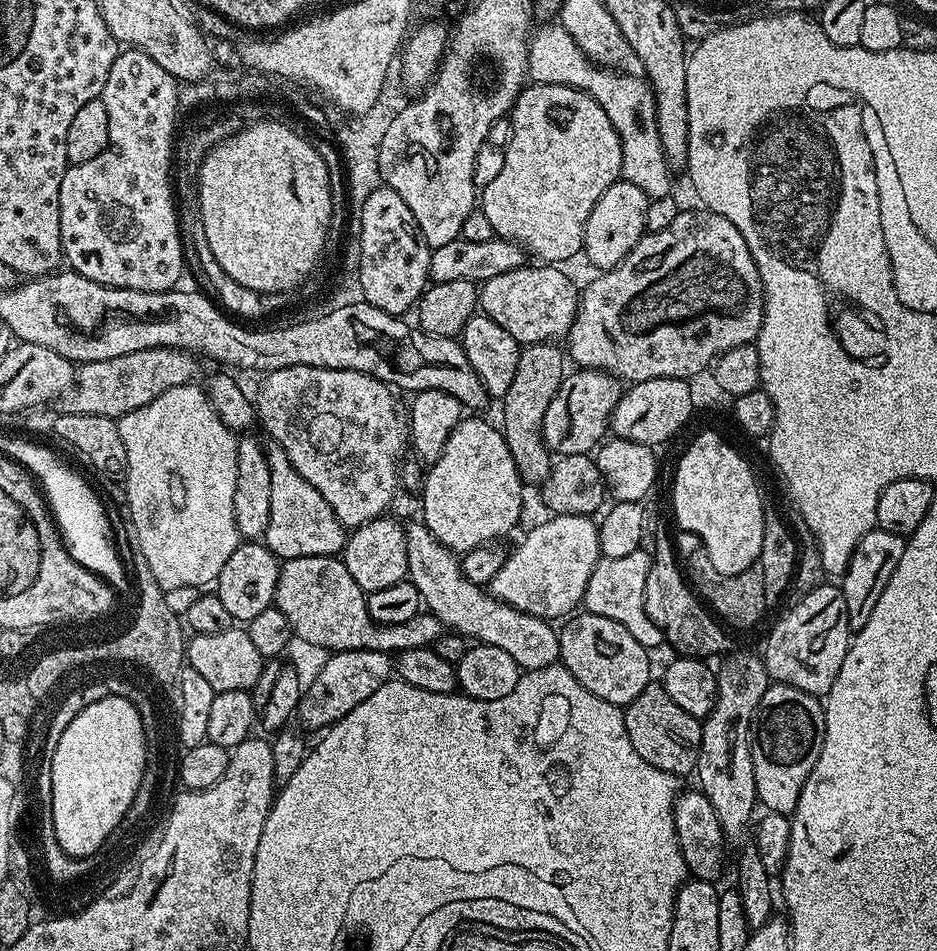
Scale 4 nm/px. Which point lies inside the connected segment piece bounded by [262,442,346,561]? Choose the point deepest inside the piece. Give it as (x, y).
(301, 524)

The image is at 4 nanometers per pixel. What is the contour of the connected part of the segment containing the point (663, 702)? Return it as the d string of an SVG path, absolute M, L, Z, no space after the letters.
M653 682L634 698L634 702L623 705L626 734L630 734L630 743L638 750L641 758L646 758L650 766L681 778L695 773L698 762L698 750L702 742L701 721L686 714L682 706L674 703L674 698L666 694L663 683Z

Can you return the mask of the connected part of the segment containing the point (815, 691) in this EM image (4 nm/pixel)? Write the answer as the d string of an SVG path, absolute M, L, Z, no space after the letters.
M820 584L812 588L776 625L764 644L762 659L768 671L769 681L794 686L817 698L827 697L838 670L848 653L853 638L848 625L846 598L839 587Z

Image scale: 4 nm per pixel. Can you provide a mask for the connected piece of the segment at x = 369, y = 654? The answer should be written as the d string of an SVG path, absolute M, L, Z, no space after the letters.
M355 648L345 652L333 652L327 658L329 660L317 670L316 677L309 684L307 681L300 704L296 707L296 716L305 729L327 730L331 728L346 714L350 714L354 706L366 702L366 698L370 698L370 694L374 694L378 686L382 686L394 676L394 660L386 652Z

